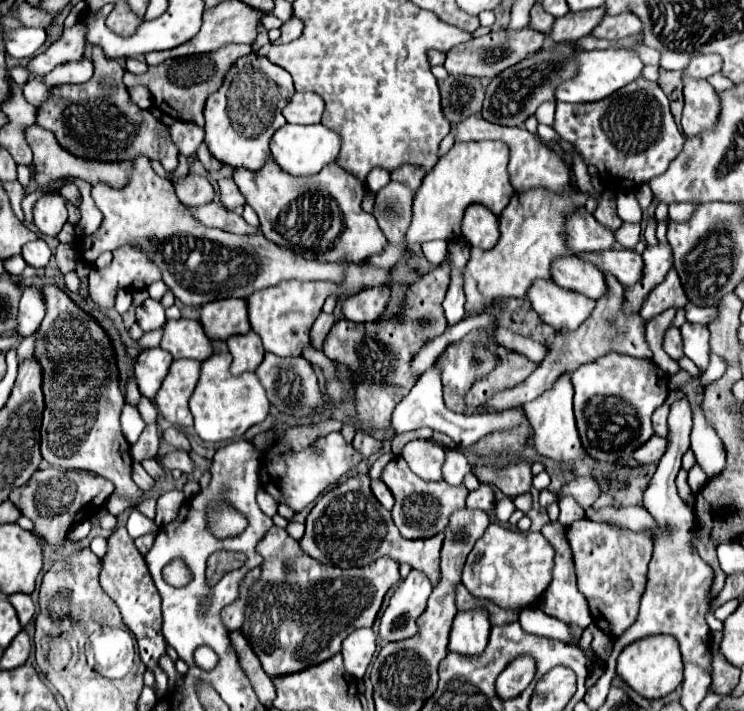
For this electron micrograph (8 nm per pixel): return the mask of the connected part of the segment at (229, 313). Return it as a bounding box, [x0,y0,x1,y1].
[201,299,249,341]

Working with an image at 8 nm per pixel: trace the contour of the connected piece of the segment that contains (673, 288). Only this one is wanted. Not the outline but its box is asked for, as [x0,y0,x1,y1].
[639,269,689,321]

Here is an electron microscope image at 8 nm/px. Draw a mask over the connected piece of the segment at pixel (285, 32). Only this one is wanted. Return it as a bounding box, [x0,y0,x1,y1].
[273,15,303,45]

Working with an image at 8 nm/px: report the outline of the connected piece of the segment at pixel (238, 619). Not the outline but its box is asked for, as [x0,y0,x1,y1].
[223,597,247,629]

